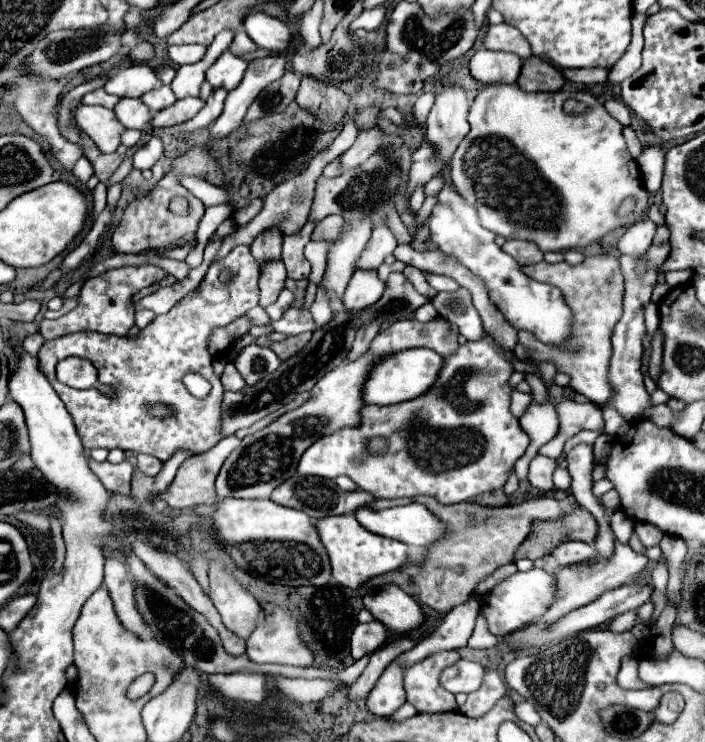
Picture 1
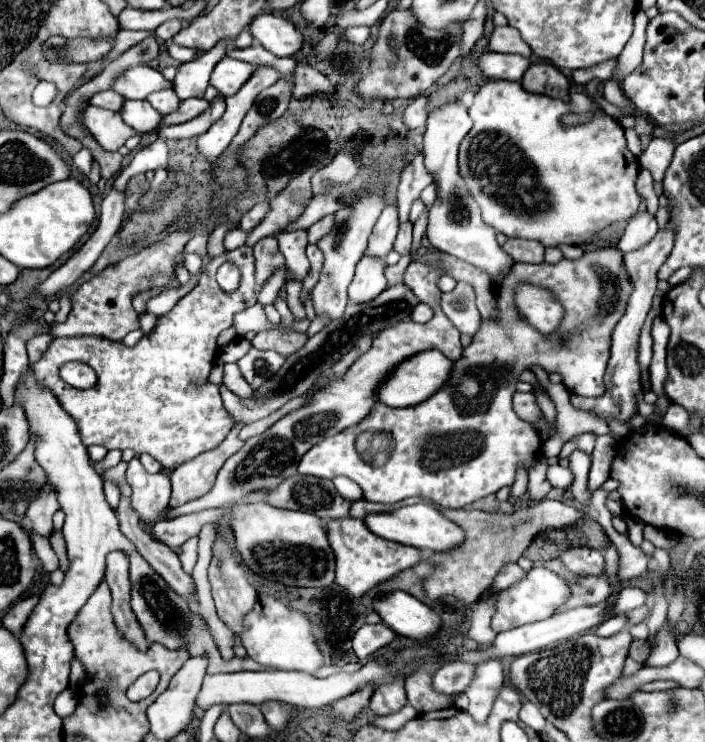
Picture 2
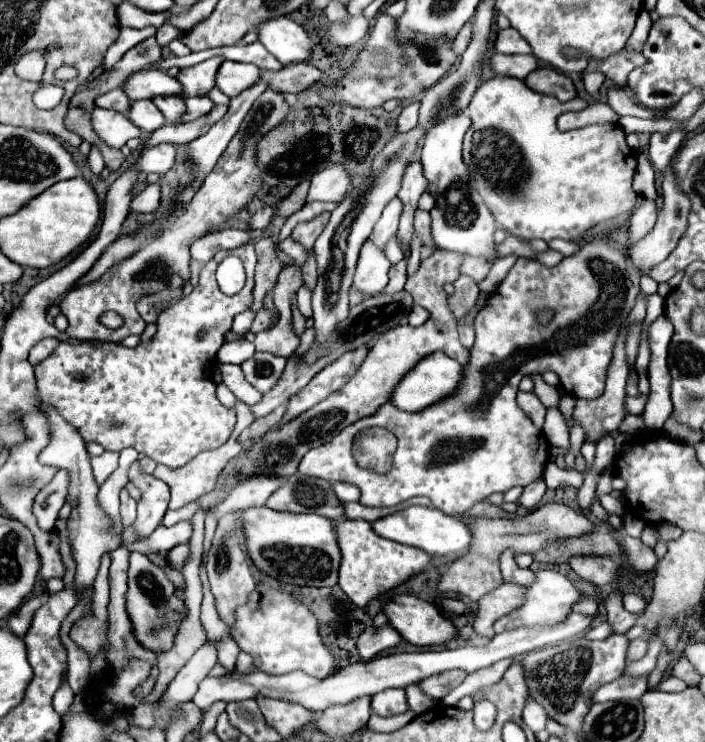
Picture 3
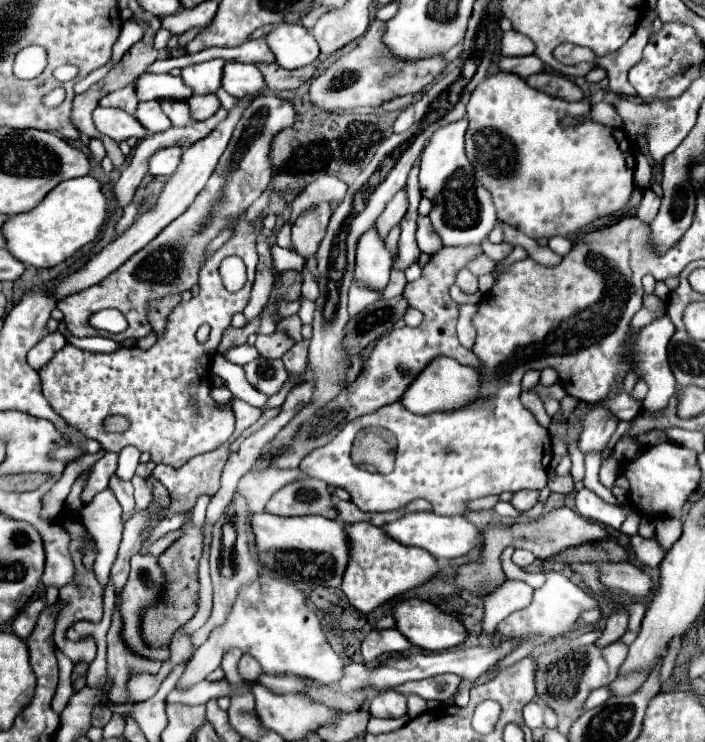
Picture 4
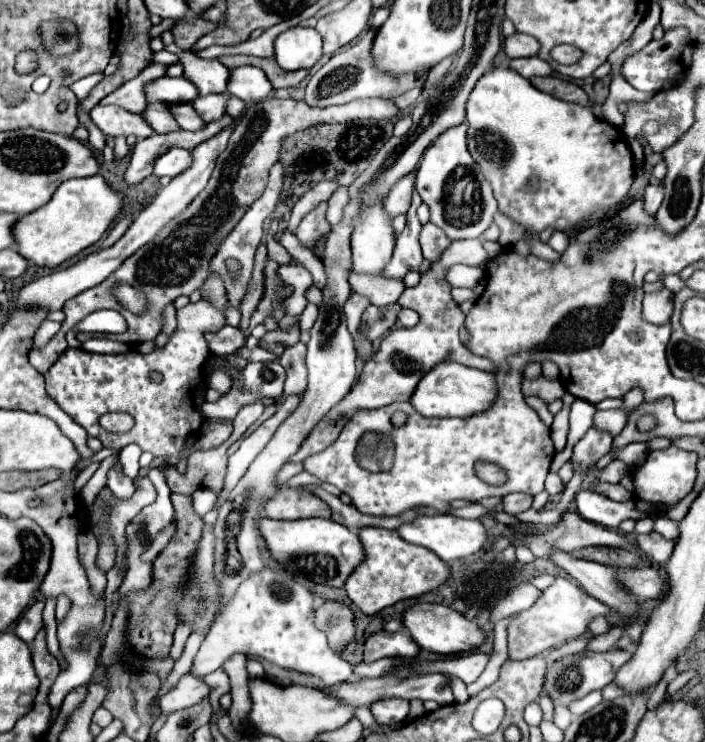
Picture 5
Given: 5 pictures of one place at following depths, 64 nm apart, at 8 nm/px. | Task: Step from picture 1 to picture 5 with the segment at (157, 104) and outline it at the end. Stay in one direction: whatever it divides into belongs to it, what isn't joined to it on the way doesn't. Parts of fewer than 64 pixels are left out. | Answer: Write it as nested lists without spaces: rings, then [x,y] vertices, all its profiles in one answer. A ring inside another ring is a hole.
[[[170,104],[168,106],[176,122],[180,124],[182,130],[200,130],[204,128],[204,120],[194,112],[192,104]]]

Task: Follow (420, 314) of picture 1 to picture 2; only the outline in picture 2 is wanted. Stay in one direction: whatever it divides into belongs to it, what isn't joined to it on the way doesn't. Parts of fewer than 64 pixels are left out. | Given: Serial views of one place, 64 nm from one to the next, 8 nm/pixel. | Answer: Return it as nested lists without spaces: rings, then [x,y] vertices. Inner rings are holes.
[[[418,304],[412,312],[412,320],[420,322],[420,324],[428,322],[432,316],[434,316],[434,312],[432,312],[432,308],[428,308],[428,304]]]

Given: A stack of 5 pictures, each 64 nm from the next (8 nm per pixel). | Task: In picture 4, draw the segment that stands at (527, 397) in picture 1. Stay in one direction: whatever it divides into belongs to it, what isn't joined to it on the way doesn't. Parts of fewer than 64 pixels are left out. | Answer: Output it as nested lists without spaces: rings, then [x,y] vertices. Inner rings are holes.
[[[522,392],[520,394],[520,402],[524,404],[524,408],[528,408],[536,416],[536,420],[538,420],[540,426],[546,428],[550,424],[550,416],[546,414],[546,410],[542,406],[542,400],[536,396],[536,392]]]

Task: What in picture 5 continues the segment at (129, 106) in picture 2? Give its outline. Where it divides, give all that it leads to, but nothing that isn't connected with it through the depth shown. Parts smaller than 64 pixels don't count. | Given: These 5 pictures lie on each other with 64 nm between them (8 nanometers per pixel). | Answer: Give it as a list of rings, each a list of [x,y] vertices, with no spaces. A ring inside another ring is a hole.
[[[156,102],[148,104],[148,108],[144,108],[142,116],[152,126],[152,130],[158,132],[158,134],[166,134],[166,132],[178,130],[178,124],[172,118],[172,114],[170,114],[166,104],[156,104]]]

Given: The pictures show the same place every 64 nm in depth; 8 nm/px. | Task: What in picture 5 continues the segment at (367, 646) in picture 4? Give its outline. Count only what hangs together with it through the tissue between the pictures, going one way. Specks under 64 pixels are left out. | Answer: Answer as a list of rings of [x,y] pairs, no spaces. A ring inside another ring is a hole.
[[[386,632],[372,634],[364,644],[364,662],[374,662],[386,656],[392,658],[416,658],[420,652],[418,644],[408,632]]]

